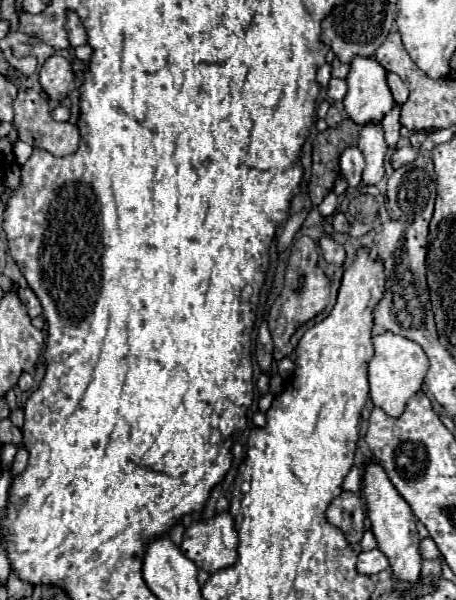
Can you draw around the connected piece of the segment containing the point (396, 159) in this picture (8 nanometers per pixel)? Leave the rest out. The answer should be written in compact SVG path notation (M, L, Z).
M407 146L407 148L397 148L397 150L391 154L389 162L391 162L391 166L397 170L397 168L401 168L403 164L413 162L415 156L417 156L417 152L415 152L415 148L411 148L411 146Z

